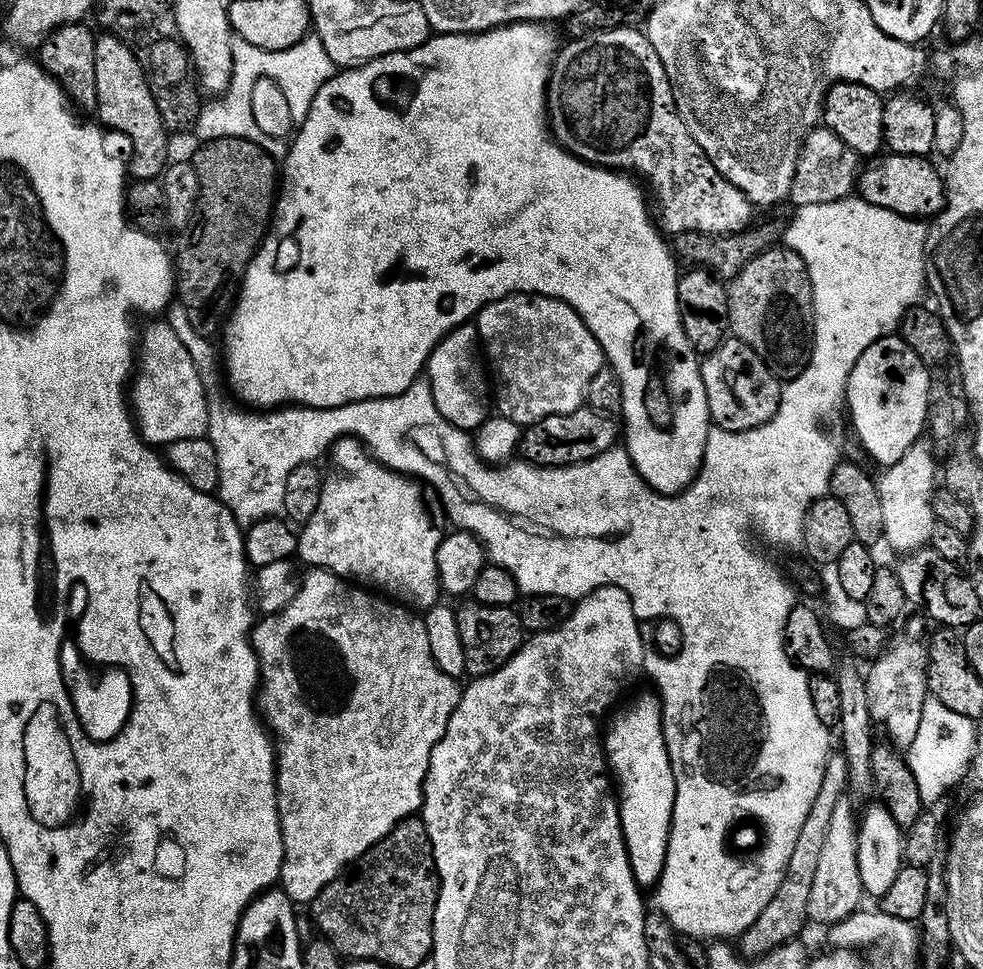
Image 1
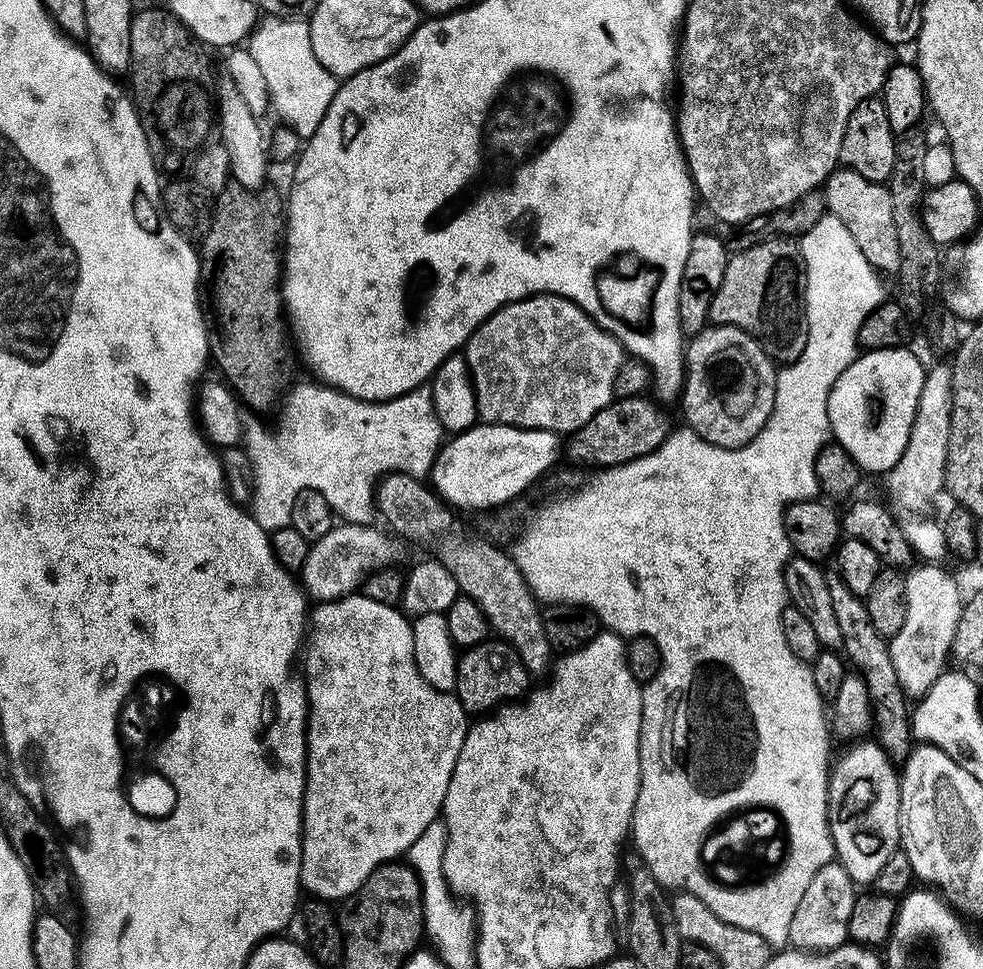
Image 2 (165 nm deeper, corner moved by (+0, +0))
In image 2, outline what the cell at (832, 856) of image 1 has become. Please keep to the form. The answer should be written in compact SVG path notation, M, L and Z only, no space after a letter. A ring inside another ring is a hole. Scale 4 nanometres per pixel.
M833 862L818 870L818 874L810 878L810 886L806 886L806 894L802 894L794 918L790 918L788 944L801 952L829 952L849 943L850 914L854 911L857 895L857 885L852 883L850 874L846 874L840 863Z

